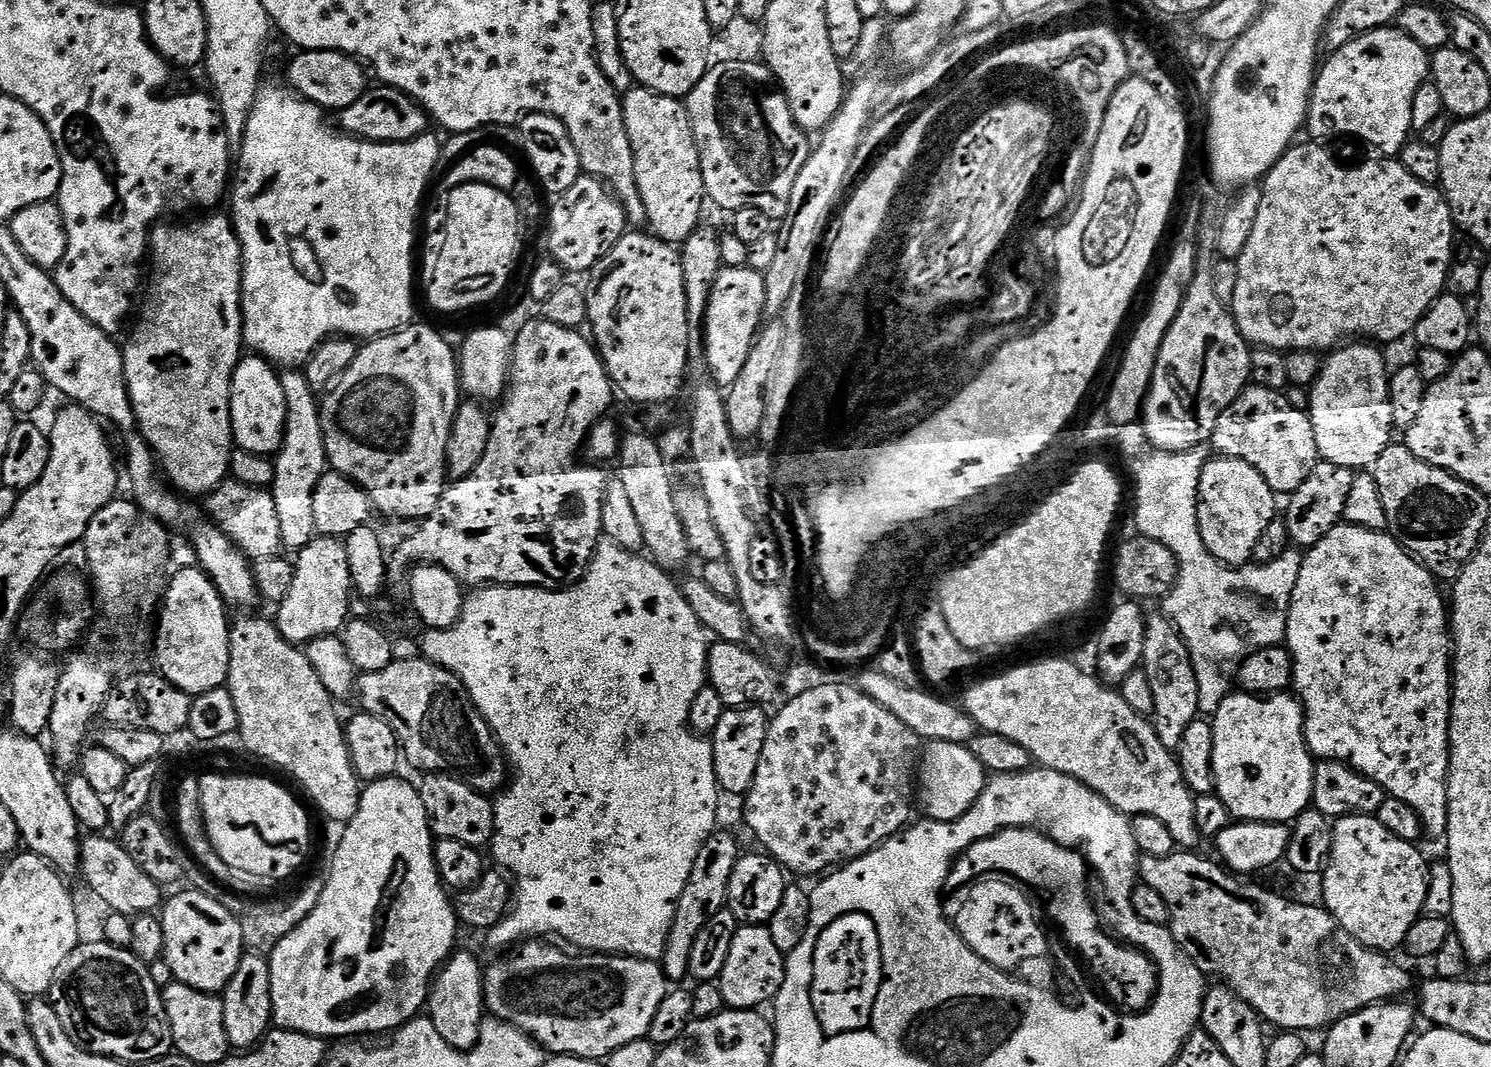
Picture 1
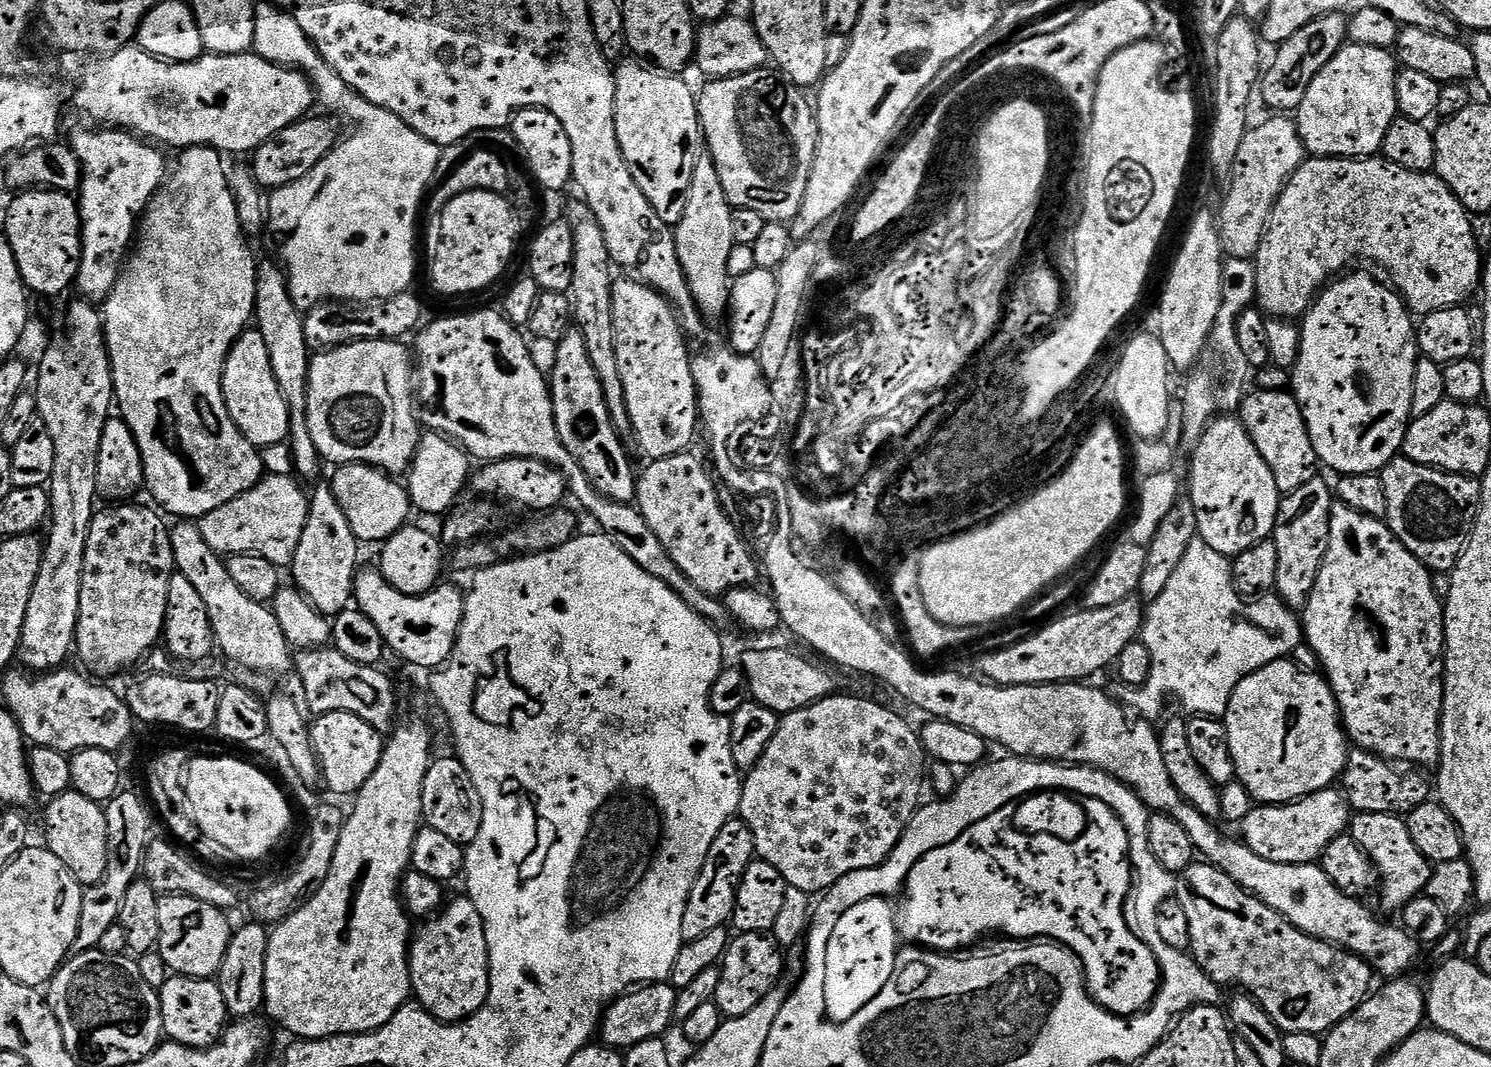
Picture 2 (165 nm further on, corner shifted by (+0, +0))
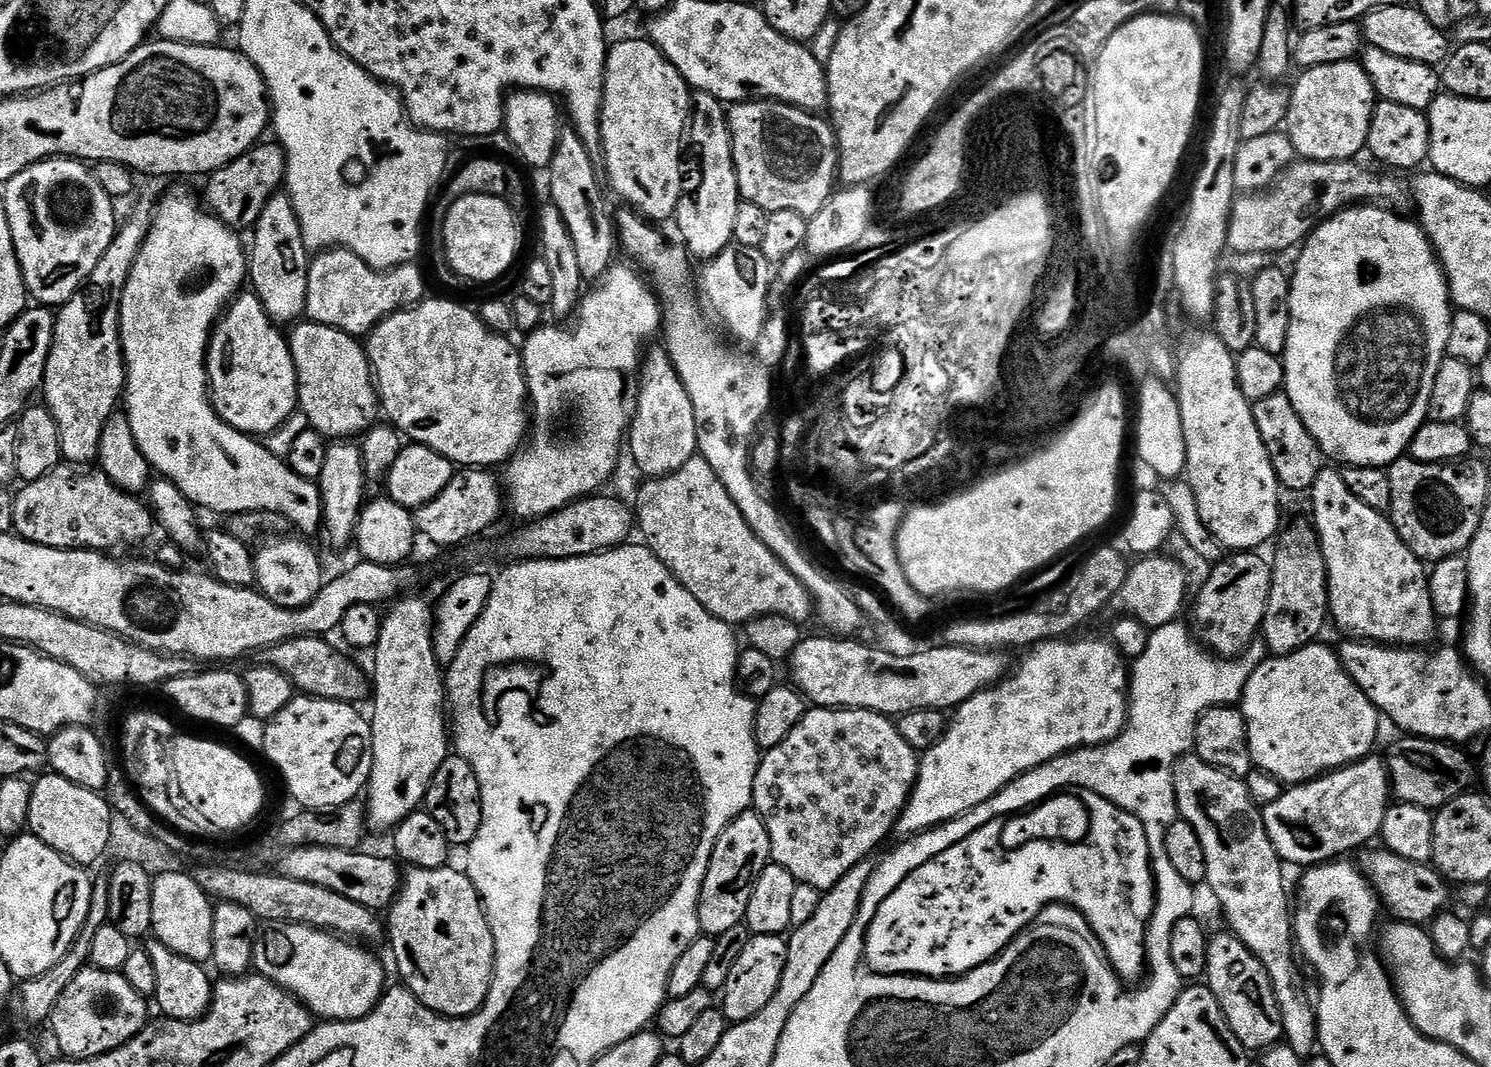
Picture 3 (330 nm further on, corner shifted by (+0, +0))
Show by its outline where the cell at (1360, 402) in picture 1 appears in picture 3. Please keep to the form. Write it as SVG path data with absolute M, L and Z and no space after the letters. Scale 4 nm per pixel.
M1353 206L1344 208L1320 221L1312 229L1308 239L1303 241L1299 249L1300 257L1296 265L1290 268L1290 296L1288 310L1290 324L1286 334L1286 346L1282 357L1284 366L1284 382L1282 390L1290 398L1294 410L1298 410L1298 418L1310 430L1325 457L1333 456L1341 465L1357 464L1371 468L1387 469L1395 460L1401 459L1409 451L1414 434L1428 420L1430 406L1430 390L1434 390L1434 374L1438 374L1438 366L1448 351L1450 326L1454 305L1448 294L1448 279L1444 277L1444 269L1440 266L1440 257L1432 249L1428 235L1415 219L1404 214L1397 214L1379 206Z

